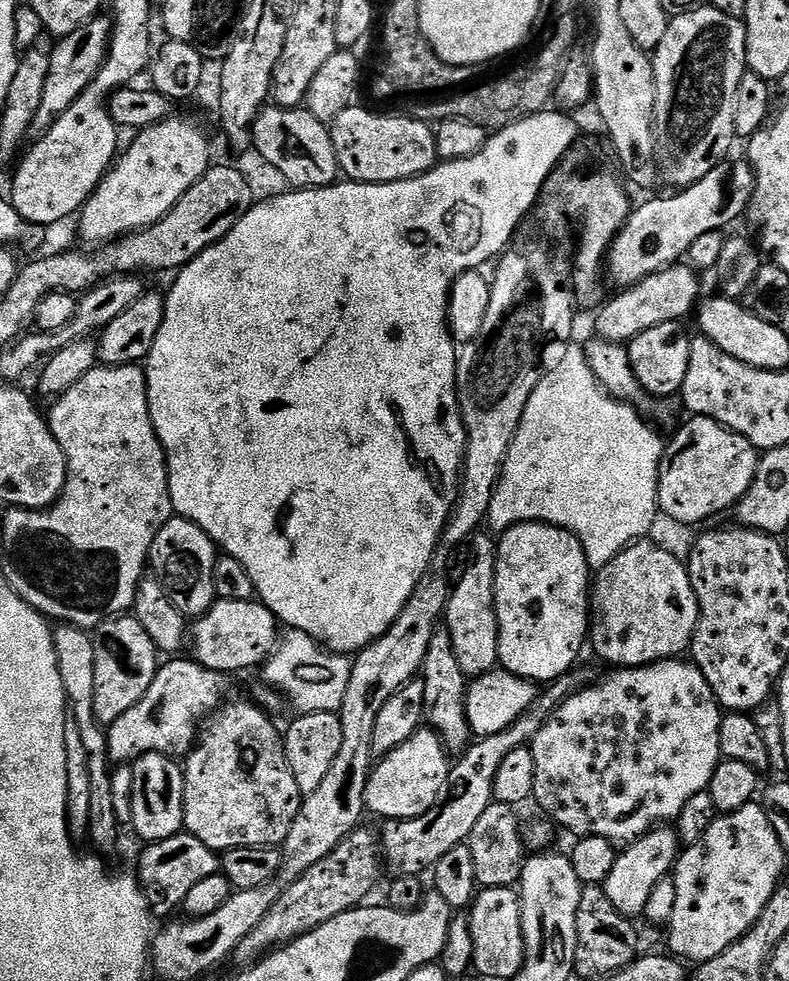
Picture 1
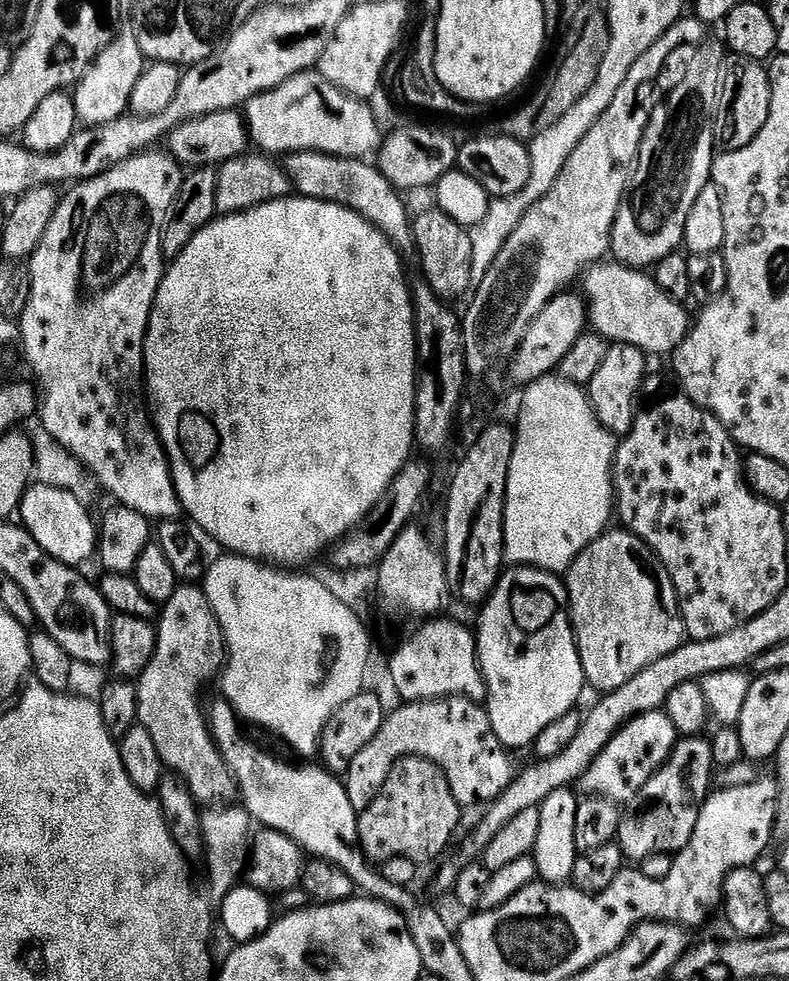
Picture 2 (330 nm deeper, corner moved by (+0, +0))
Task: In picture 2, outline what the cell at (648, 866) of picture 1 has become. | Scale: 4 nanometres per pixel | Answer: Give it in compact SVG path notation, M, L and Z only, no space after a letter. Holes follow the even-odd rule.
M703 735L677 739L670 758L656 771L654 778L650 778L650 782L646 782L646 786L642 786L642 790L638 790L638 794L627 801L626 811L620 817L616 840L624 852L625 861L639 862L650 858L650 854L659 852L673 854L681 852L686 842L690 842L694 834L694 826L698 826L700 806L708 799L713 784L714 765L710 754L710 739Z

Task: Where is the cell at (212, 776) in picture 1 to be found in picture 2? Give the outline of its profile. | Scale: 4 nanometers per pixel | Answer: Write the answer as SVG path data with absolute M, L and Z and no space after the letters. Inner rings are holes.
M192 582L181 583L170 594L168 601L158 612L156 630L156 649L146 666L146 670L135 681L138 698L139 727L150 734L154 747L158 750L158 758L162 758L165 769L171 770L183 778L186 786L190 786L190 794L194 794L197 804L201 806L224 806L235 801L238 796L236 780L230 774L218 746L208 729L208 717L205 709L200 708L200 691L221 675L226 663L226 645L224 631L210 606L210 598L206 598L203 587Z

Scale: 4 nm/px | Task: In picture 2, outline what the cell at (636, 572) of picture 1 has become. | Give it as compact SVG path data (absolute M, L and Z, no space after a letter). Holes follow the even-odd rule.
M627 530L605 531L568 567L566 587L568 590L568 615L572 617L572 629L576 645L582 658L584 679L603 694L626 686L638 670L646 670L650 662L666 658L681 644L685 643L684 623L680 617L680 601L676 599L674 582L664 569L664 563L654 555L651 548Z

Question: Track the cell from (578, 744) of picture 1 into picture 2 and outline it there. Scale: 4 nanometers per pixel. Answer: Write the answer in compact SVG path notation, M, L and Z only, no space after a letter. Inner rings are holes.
M664 711L647 712L634 717L622 725L618 734L610 738L610 742L596 755L592 764L584 769L578 781L579 791L584 791L588 796L601 796L617 802L632 800L670 758L677 739L674 722L670 722Z

